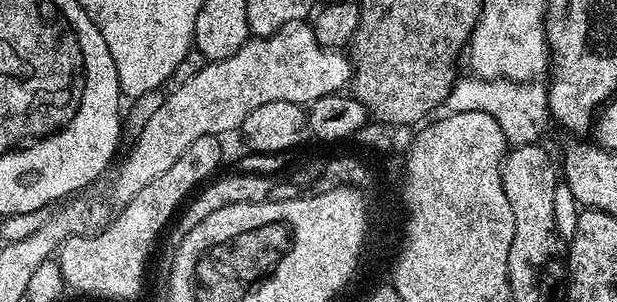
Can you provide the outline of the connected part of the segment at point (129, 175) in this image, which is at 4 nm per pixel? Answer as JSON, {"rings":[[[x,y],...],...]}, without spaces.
{"rings":[[[302,21],[283,25],[283,29],[273,35],[250,38],[239,49],[239,53],[231,57],[209,61],[191,81],[174,86],[171,90],[173,92],[162,98],[159,109],[155,109],[155,113],[151,113],[149,120],[136,132],[137,141],[129,153],[129,160],[113,183],[114,201],[117,205],[131,202],[147,185],[151,185],[151,181],[155,181],[155,177],[167,173],[167,169],[171,169],[171,165],[175,165],[175,161],[179,161],[179,157],[183,157],[185,150],[199,141],[199,137],[225,137],[228,131],[236,132],[244,119],[255,113],[255,109],[259,109],[259,105],[267,105],[270,101],[291,101],[308,105],[324,95],[338,94],[344,88],[341,86],[344,83],[346,86],[353,77],[352,62],[341,55],[344,54],[340,50],[319,45],[319,41],[315,41],[312,26]]]}

